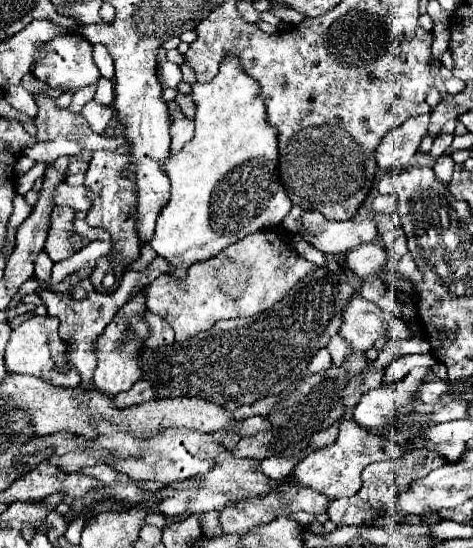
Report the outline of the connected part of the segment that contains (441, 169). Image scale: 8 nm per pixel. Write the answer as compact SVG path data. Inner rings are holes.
M442 154L436 164L434 164L434 174L436 174L436 180L440 184L448 184L450 178L452 178L452 172L454 172L454 160L448 156L448 154Z

